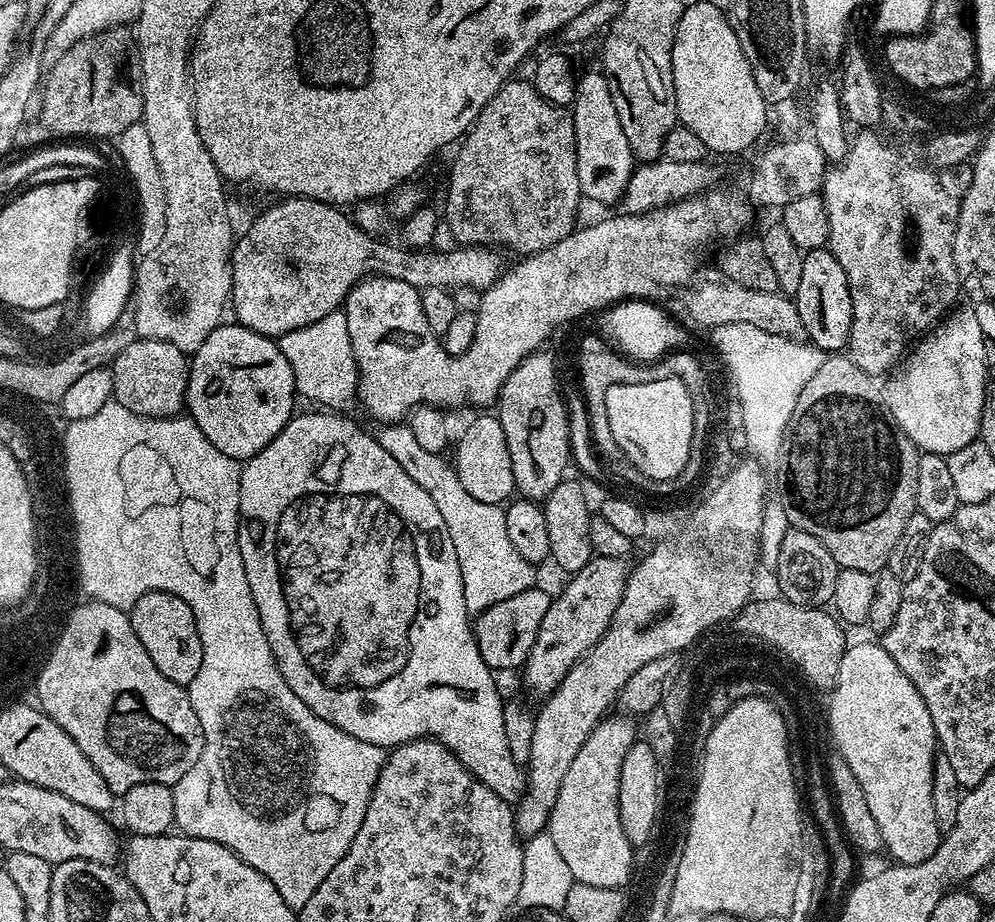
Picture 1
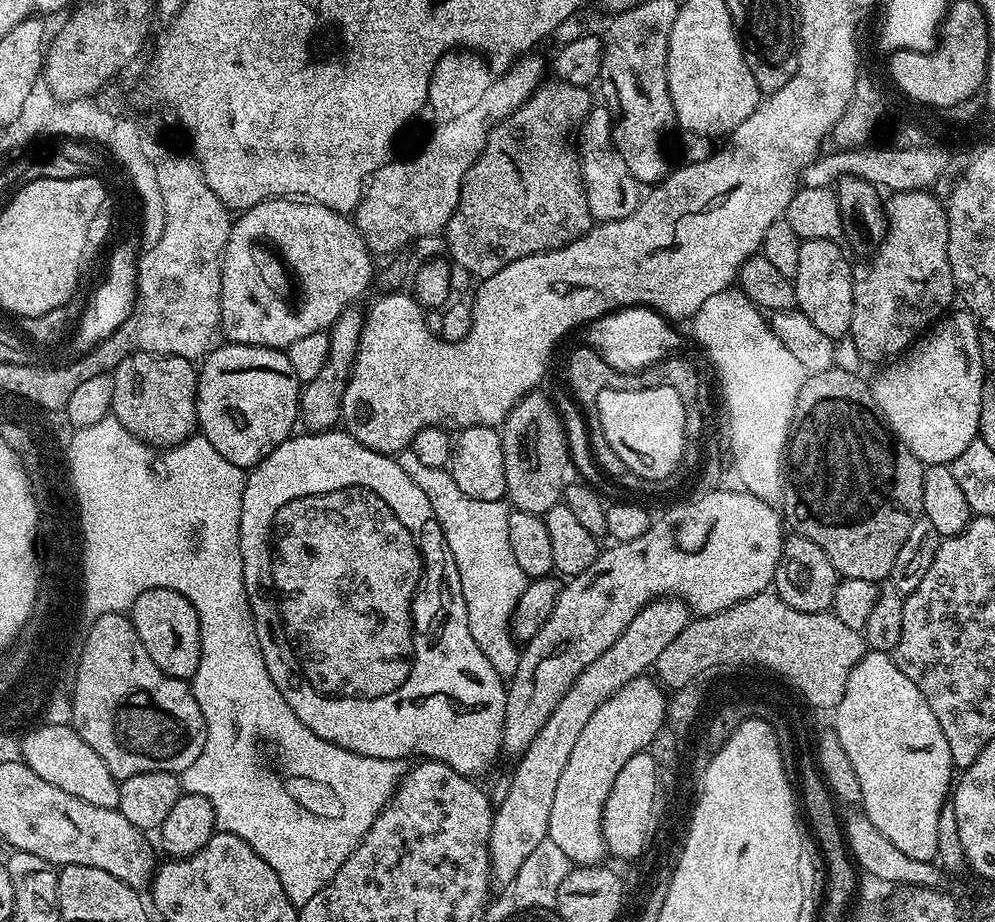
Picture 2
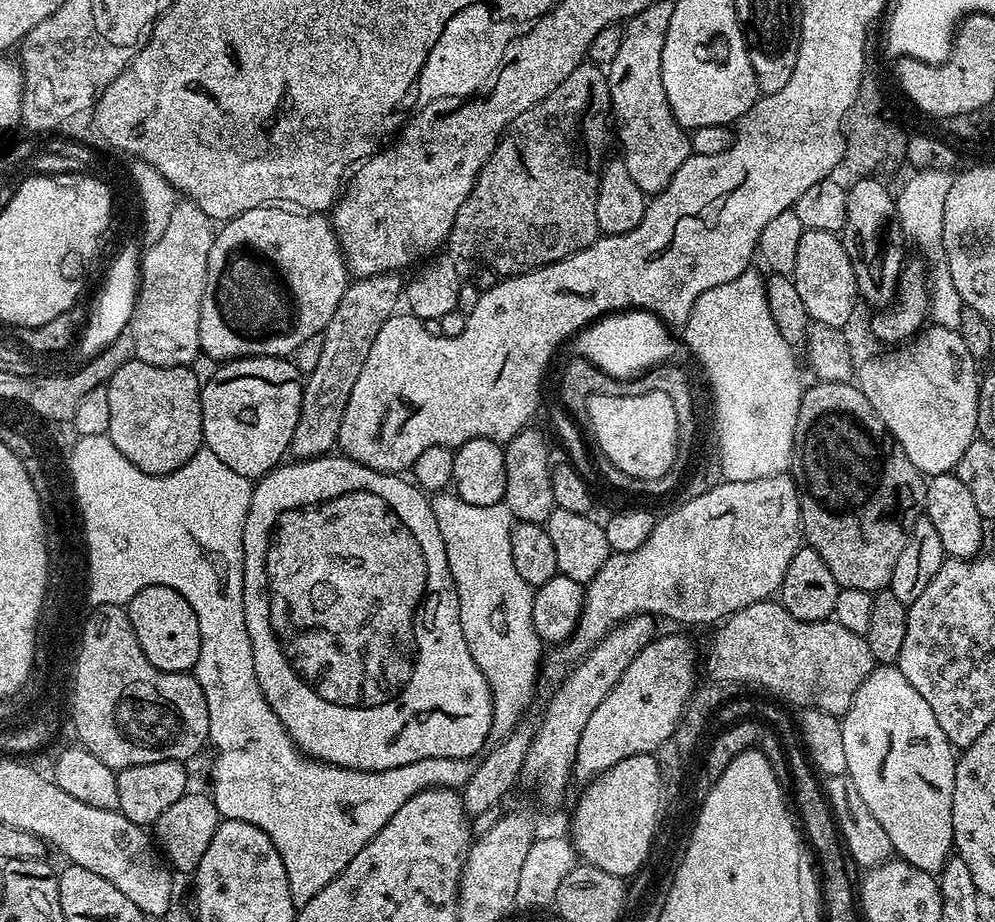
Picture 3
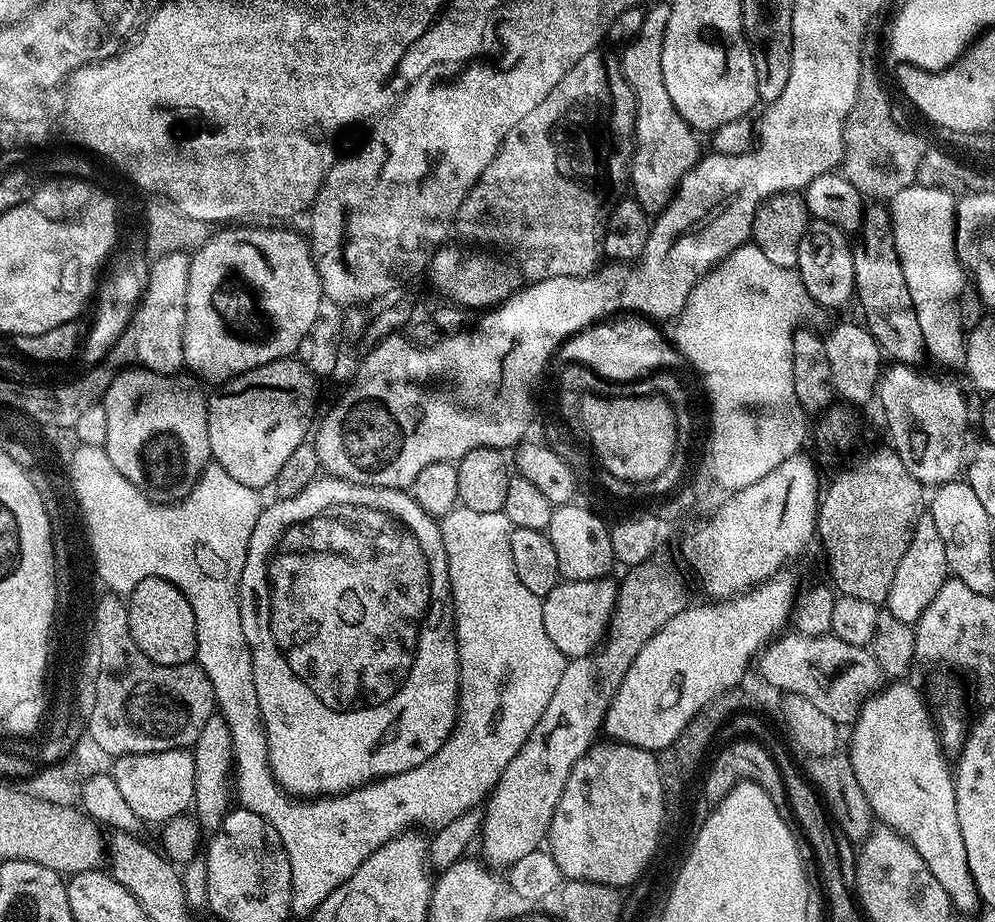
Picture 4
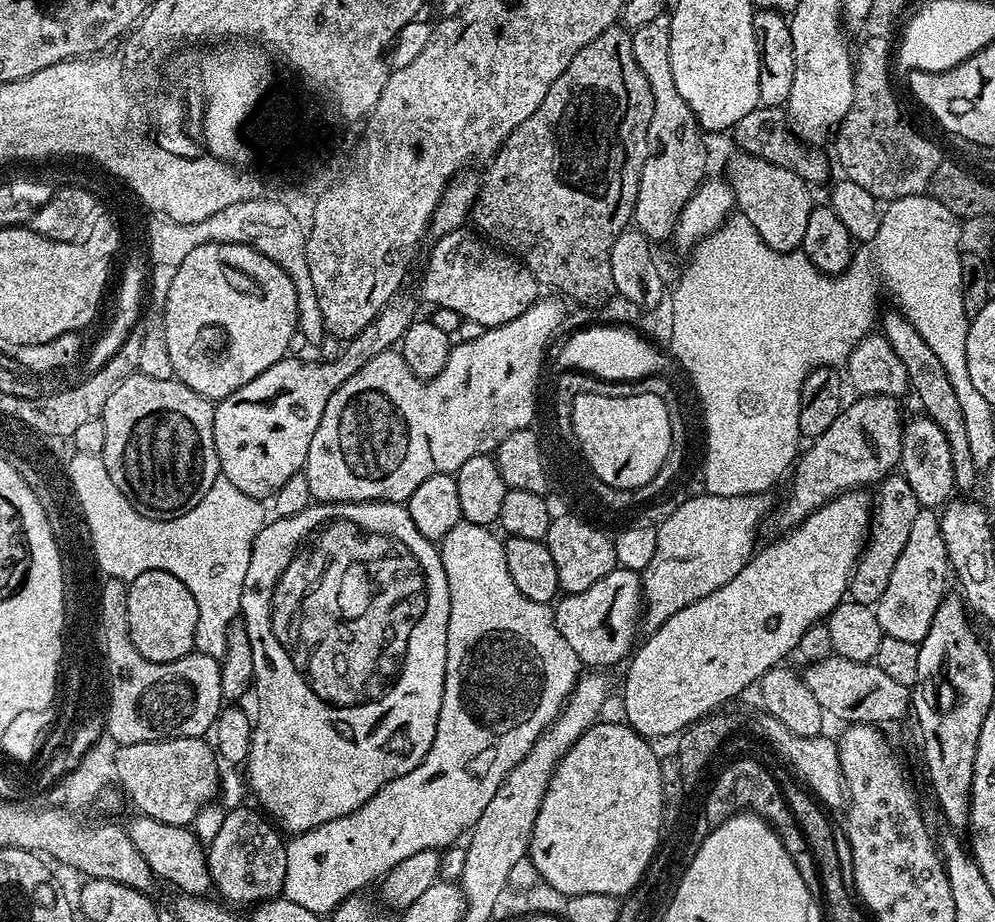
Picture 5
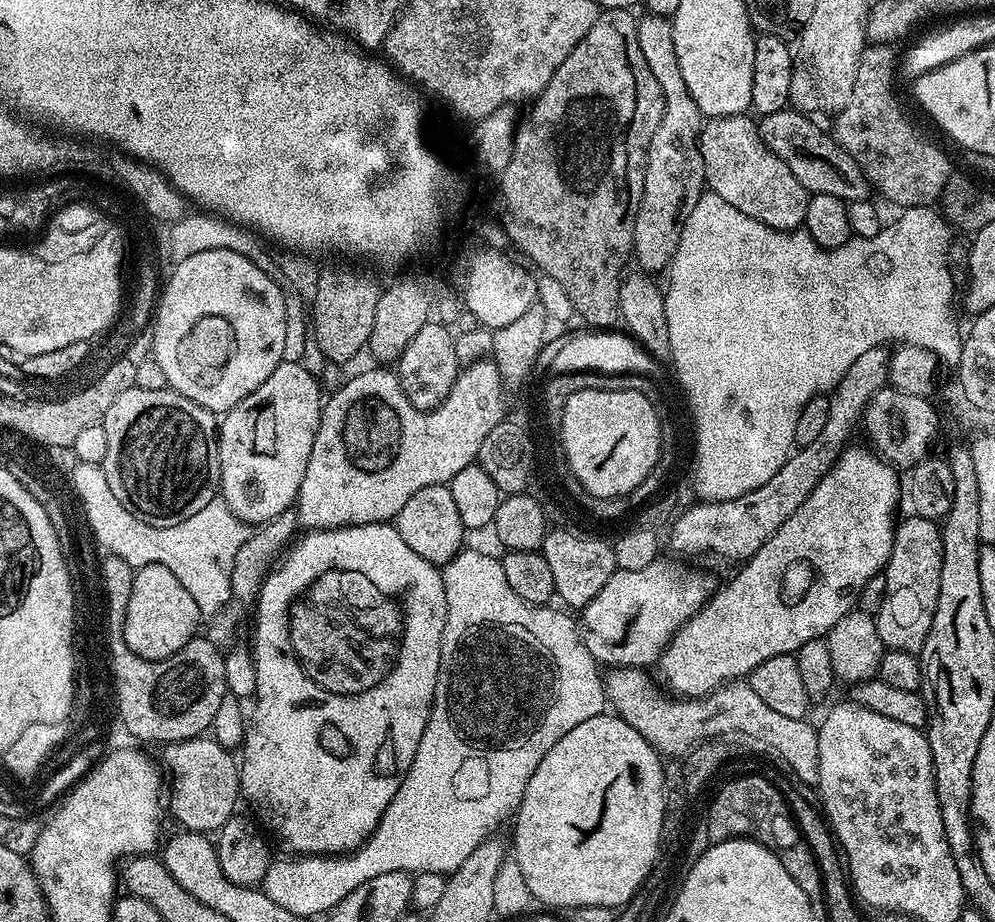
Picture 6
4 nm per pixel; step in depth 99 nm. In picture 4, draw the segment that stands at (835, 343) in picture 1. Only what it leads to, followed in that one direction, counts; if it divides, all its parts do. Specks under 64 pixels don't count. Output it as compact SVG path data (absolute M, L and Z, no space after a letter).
M821 220L809 223L807 230L802 234L802 242L798 242L798 262L795 271L800 274L800 281L809 300L817 309L840 308L847 300L853 299L856 291L854 282L854 254L852 253L853 241L838 226L827 224Z

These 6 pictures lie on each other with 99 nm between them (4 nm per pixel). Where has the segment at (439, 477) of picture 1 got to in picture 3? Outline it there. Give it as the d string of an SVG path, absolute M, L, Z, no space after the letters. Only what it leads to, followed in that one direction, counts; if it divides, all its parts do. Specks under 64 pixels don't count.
M436 494L431 497L430 503L432 505L432 513L434 514L434 518L438 522L438 530L442 534L442 542L446 546L446 558L448 559L448 565L450 566L450 574L454 578L454 586L456 587L456 593L458 594L458 602L460 603L460 621L462 622L462 638L466 638L466 647L470 650L470 658L474 658L474 662L478 666L478 670L482 672L482 678L486 678L486 682L490 686L490 694L492 695L492 731L495 733L497 737L503 738L510 733L512 733L512 729L517 727L521 723L520 715L523 714L524 711L528 708L528 703L532 700L532 695L536 692L536 676L538 680L538 673L542 668L542 651L540 652L540 648L542 649L542 641L534 630L534 618L532 617L532 598L534 595L533 585L527 584L526 582L522 582L522 577L518 574L518 570L514 570L514 558L510 554L510 534L512 533L512 525L514 523L512 516L508 513L508 507L504 503L498 503L494 506L470 506L470 502L462 502L462 498L455 494L449 494L449 496L444 496L448 494Z

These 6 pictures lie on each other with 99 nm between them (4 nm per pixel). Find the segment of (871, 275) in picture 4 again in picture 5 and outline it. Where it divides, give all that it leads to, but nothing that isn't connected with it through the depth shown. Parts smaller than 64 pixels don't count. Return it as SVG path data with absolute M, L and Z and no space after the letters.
M891 311L885 316L883 313L882 335L894 348L895 354L898 354L906 368L911 395L916 395L917 402L924 407L921 408L923 413L931 417L942 430L942 434L946 434L946 442L950 442L950 458L954 461L954 482L957 489L964 494L971 493L968 491L978 484L978 469L970 454L970 442L966 438L966 421L962 418L962 406L958 406L958 394L954 394L954 386L950 386L950 378L946 378L946 370L938 359L938 354L934 354L934 350L926 346L926 338L922 338L922 334L914 330L914 326L903 312Z

